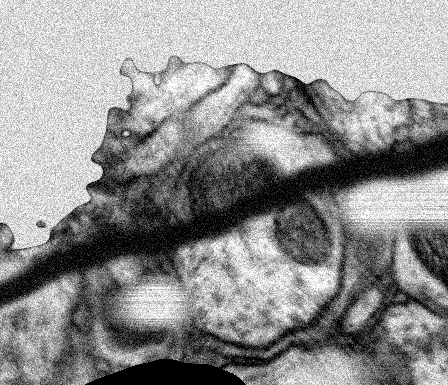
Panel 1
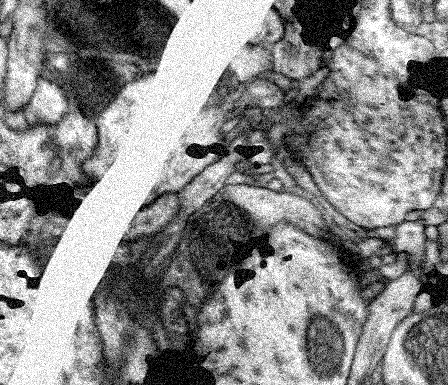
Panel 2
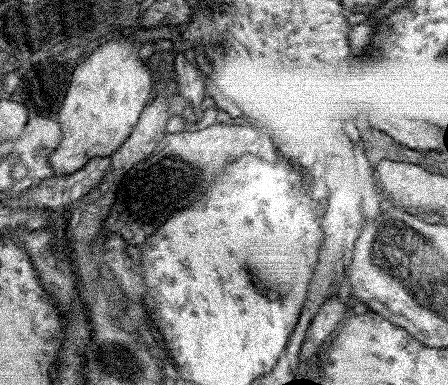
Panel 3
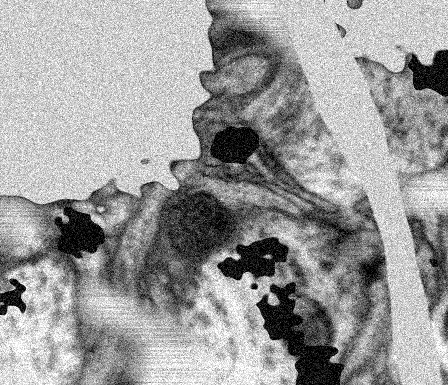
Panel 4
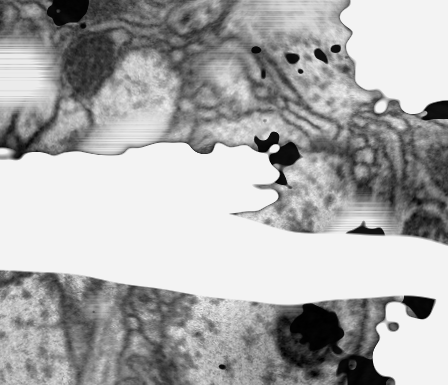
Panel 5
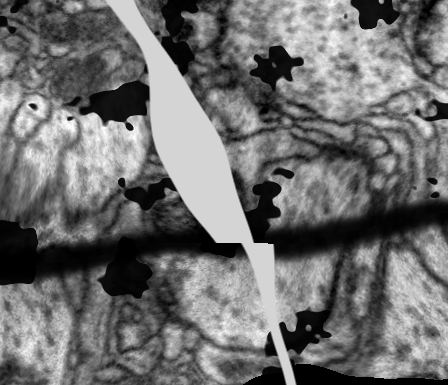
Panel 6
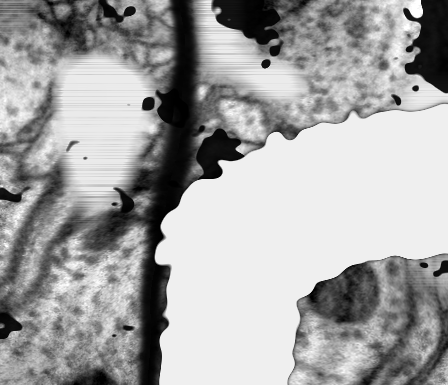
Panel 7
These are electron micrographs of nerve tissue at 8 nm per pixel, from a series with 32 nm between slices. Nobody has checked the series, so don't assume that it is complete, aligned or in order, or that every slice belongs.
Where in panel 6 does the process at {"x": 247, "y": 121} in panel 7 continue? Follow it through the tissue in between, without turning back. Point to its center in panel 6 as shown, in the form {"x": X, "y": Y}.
{"x": 237, "y": 110}

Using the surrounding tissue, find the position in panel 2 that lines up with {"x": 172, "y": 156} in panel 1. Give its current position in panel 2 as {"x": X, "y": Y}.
{"x": 174, "y": 219}

